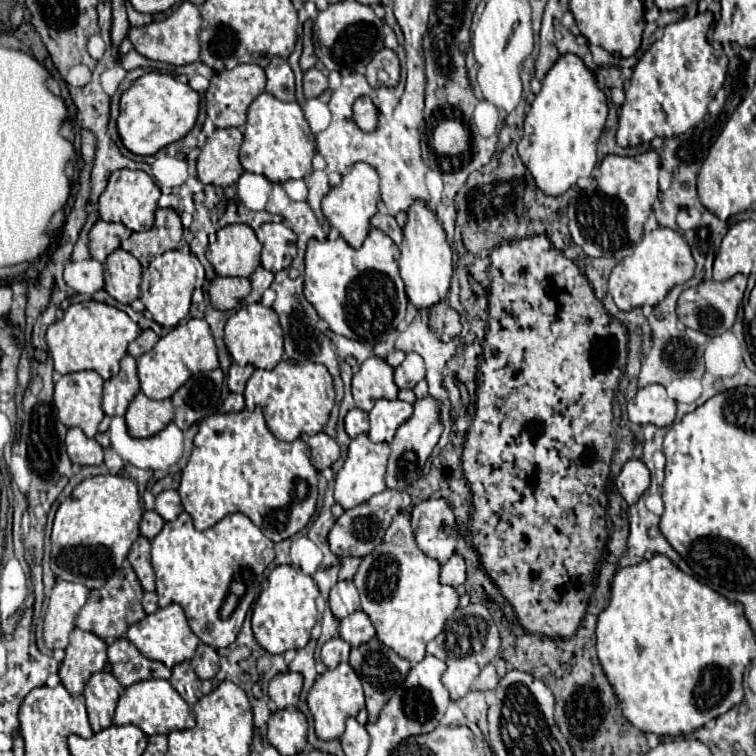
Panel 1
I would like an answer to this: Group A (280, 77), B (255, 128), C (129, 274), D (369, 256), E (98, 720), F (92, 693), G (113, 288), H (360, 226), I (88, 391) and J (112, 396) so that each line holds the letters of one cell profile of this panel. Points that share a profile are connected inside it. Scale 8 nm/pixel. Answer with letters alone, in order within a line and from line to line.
A
B
C G
D
E F
H
I
J

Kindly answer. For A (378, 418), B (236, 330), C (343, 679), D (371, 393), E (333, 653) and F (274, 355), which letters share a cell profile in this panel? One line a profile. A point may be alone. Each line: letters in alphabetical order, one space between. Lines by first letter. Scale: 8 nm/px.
A
B F
C
D
E

